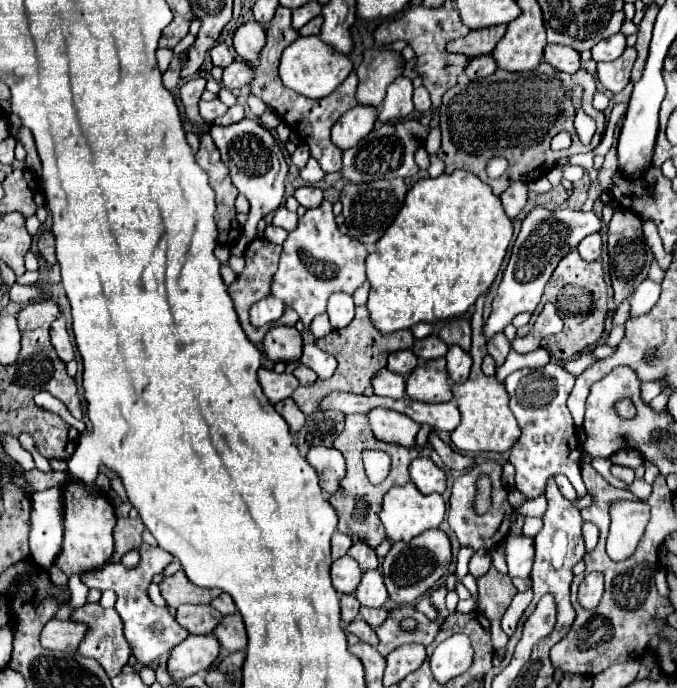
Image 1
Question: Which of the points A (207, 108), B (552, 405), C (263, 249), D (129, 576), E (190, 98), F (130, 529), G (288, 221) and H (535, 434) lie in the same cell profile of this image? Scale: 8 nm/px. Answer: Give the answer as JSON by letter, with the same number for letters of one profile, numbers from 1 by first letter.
{"A":1,"B":2,"C":3,"D":4,"E":5,"F":6,"G":7,"H":2}

